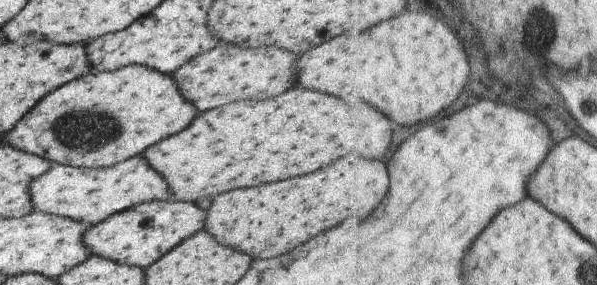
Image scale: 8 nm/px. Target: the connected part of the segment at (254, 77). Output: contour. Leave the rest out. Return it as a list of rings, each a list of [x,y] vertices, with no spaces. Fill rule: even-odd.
[[[218,41],[216,47],[204,51],[198,57],[192,57],[188,63],[178,67],[171,75],[176,79],[184,99],[194,103],[200,111],[206,111],[240,99],[262,101],[262,99],[276,97],[278,93],[284,93],[292,85],[296,73],[294,63],[296,63],[296,55],[284,49],[260,47],[256,53],[256,49],[250,47]]]

